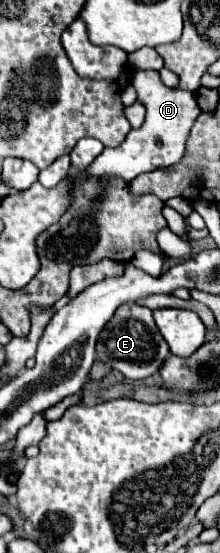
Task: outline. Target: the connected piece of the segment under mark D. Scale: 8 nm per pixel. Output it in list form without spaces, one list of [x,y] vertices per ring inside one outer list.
[[[134,69],[130,83],[138,91],[138,99],[142,99],[142,105],[146,107],[146,121],[140,129],[130,129],[124,143],[120,143],[118,147],[106,147],[100,157],[96,157],[94,163],[90,163],[88,169],[82,171],[82,175],[86,177],[122,177],[126,183],[130,183],[140,173],[164,169],[178,163],[184,155],[184,143],[190,133],[190,127],[194,119],[202,113],[194,93],[176,87],[166,87],[160,79],[160,73],[154,69]]]

